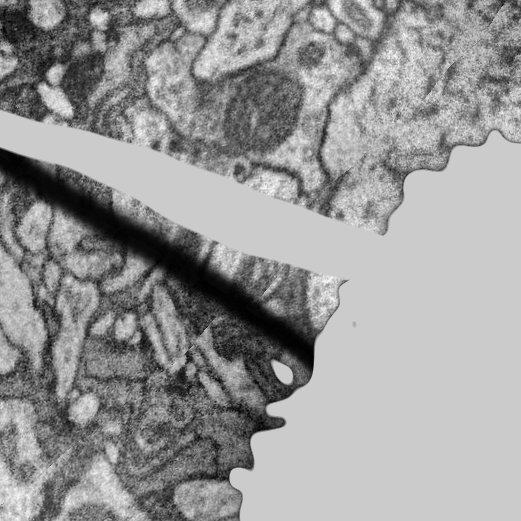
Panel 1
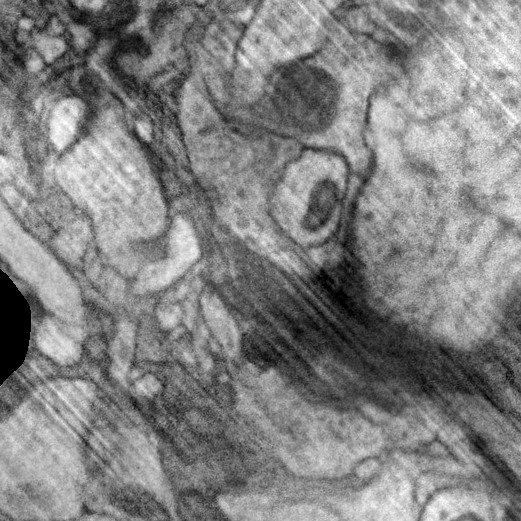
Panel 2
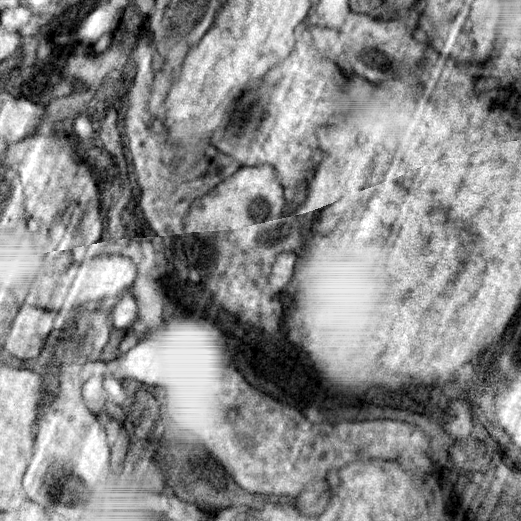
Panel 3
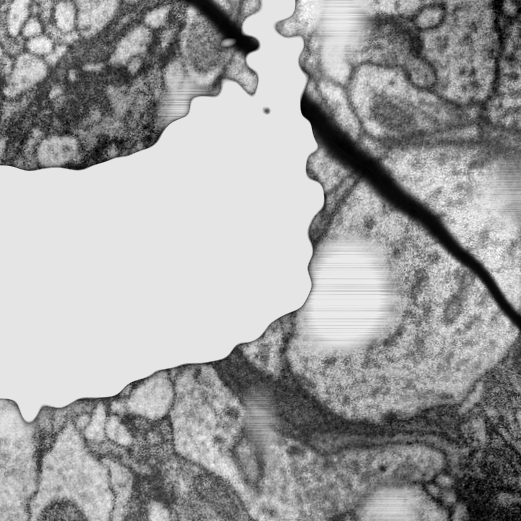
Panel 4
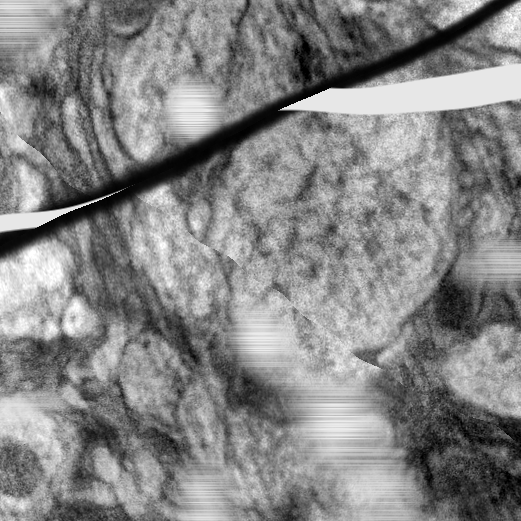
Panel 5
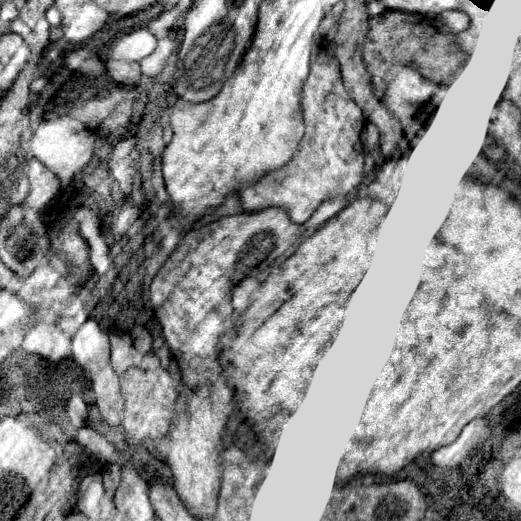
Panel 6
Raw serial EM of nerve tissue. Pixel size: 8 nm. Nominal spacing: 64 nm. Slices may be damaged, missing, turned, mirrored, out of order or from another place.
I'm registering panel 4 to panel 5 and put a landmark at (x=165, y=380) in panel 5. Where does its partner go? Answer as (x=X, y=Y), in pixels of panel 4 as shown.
(x=214, y=412)

